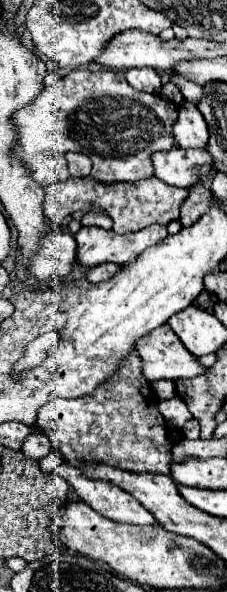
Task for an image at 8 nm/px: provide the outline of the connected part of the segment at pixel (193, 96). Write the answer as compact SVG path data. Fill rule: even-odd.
M172 73L172 81L176 81L180 87L182 87L182 95L184 95L184 101L190 101L192 105L196 105L202 95L204 95L204 89L196 83L190 83L190 81L184 81L182 77L176 77L176 73Z

